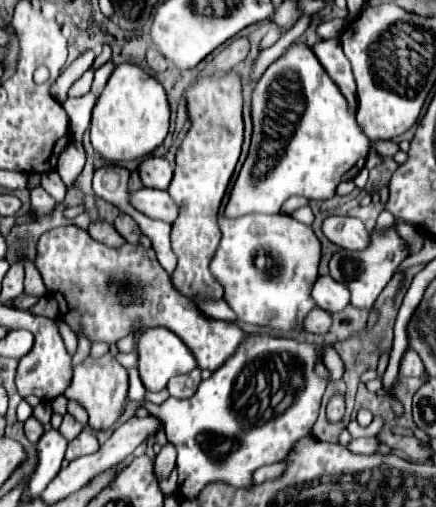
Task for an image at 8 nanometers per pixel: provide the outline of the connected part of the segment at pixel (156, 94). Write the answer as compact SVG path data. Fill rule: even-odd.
M120 63L112 71L104 91L94 105L90 141L94 151L110 163L134 161L148 157L164 141L168 135L168 121L170 107L162 85L138 65Z

